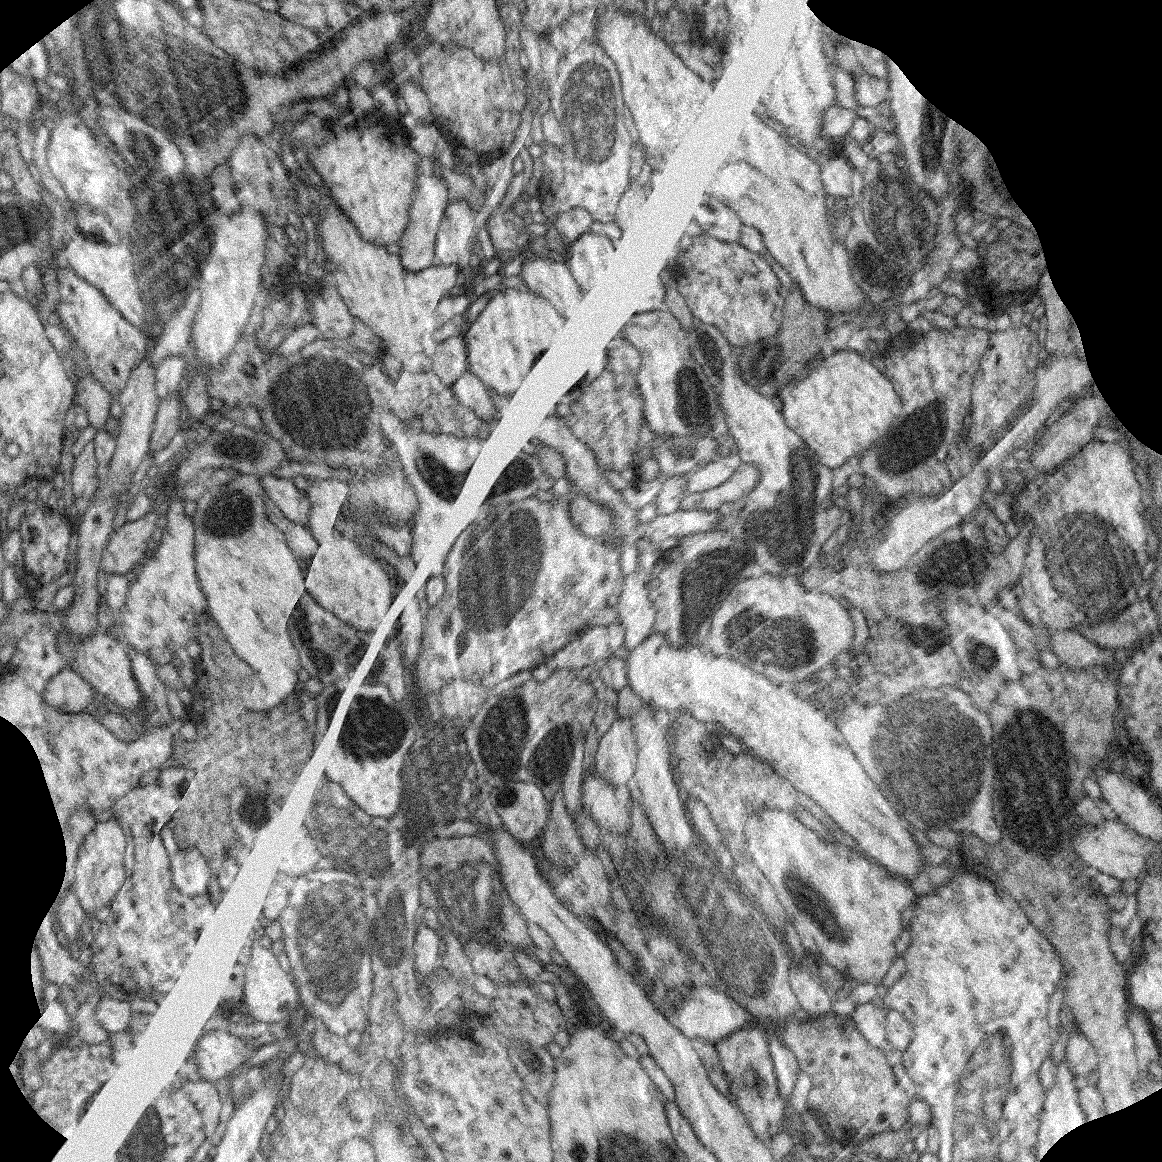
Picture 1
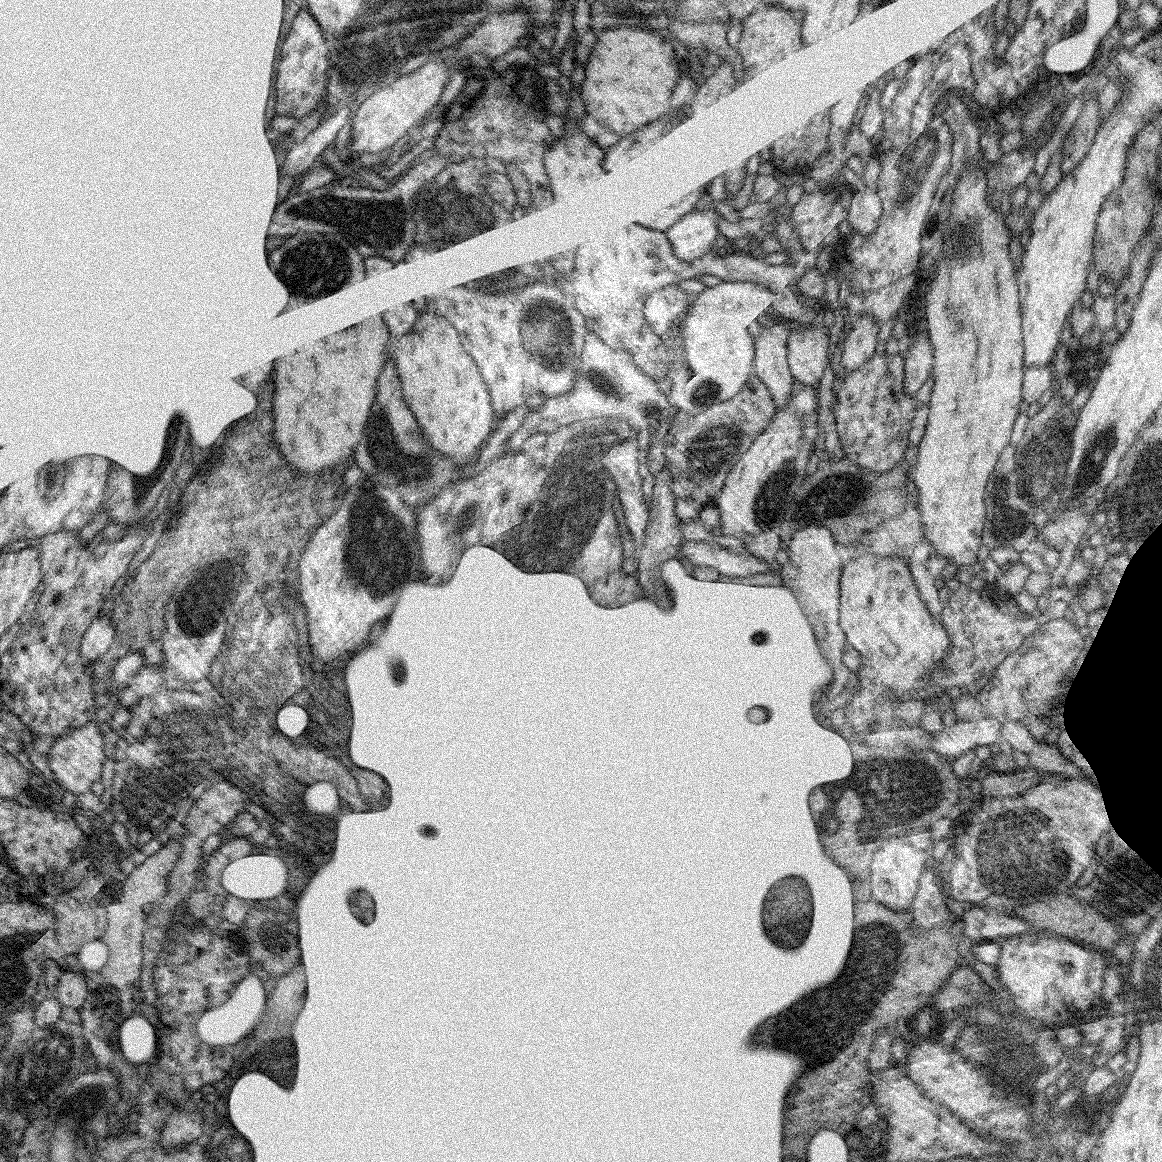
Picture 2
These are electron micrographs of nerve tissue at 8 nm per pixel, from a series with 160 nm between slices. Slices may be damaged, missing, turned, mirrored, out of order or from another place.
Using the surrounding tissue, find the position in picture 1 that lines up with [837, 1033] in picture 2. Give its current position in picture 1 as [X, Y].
[1062, 824]

